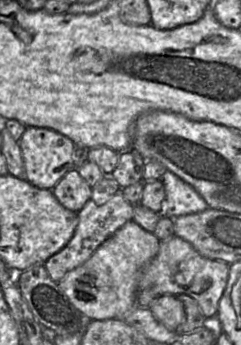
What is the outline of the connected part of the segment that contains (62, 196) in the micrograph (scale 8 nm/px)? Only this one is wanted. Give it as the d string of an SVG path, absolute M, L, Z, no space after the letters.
M72 169L56 184L52 193L66 209L77 213L91 200L92 187L81 177L78 169Z

